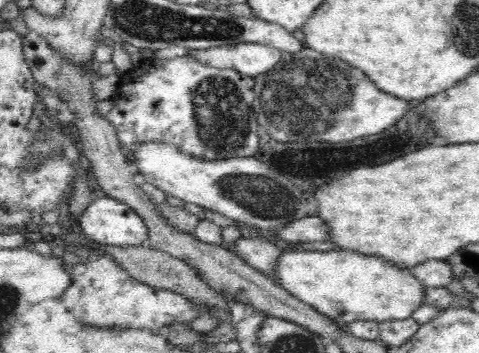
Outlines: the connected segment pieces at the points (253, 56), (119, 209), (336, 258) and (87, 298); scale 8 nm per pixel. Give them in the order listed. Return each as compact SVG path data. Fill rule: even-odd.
M253 42L224 44L208 50L197 49L190 54L206 64L235 68L242 74L257 77L270 72L282 58L276 48Z
M100 194L90 206L81 214L79 219L83 232L89 239L93 239L98 246L112 246L126 248L152 248L150 233L146 221L134 209L122 202Z
M336 248L328 252L285 252L279 264L279 283L288 292L326 317L344 321L390 320L412 318L416 310L427 304L430 286L414 274L412 267L358 251Z
M114 257L75 260L73 285L61 296L68 309L82 323L100 327L144 327L156 331L171 323L190 323L198 319L196 306L181 294L150 286L130 274Z

